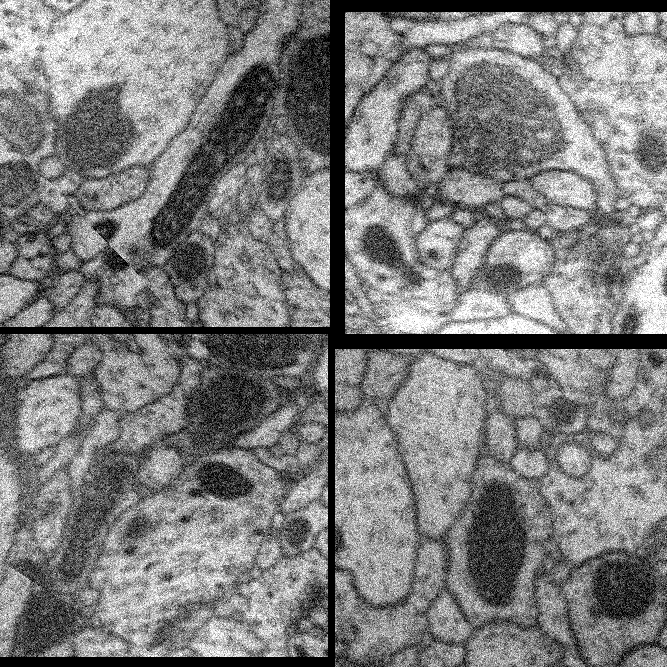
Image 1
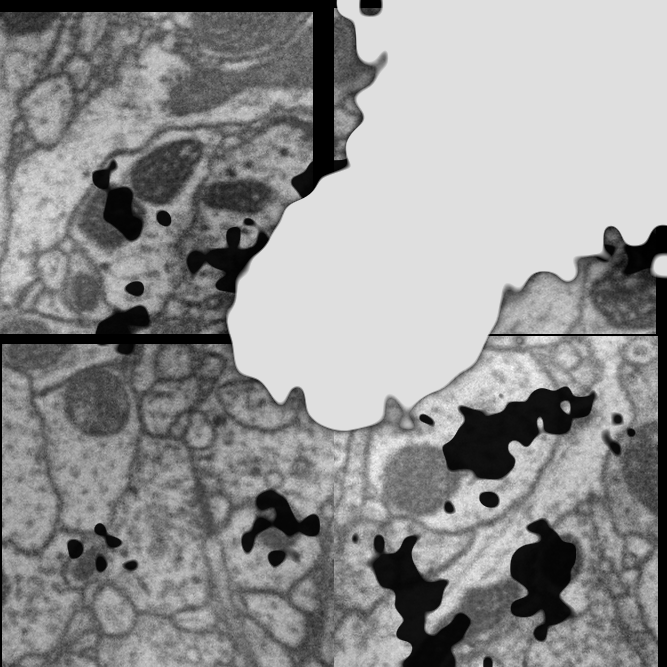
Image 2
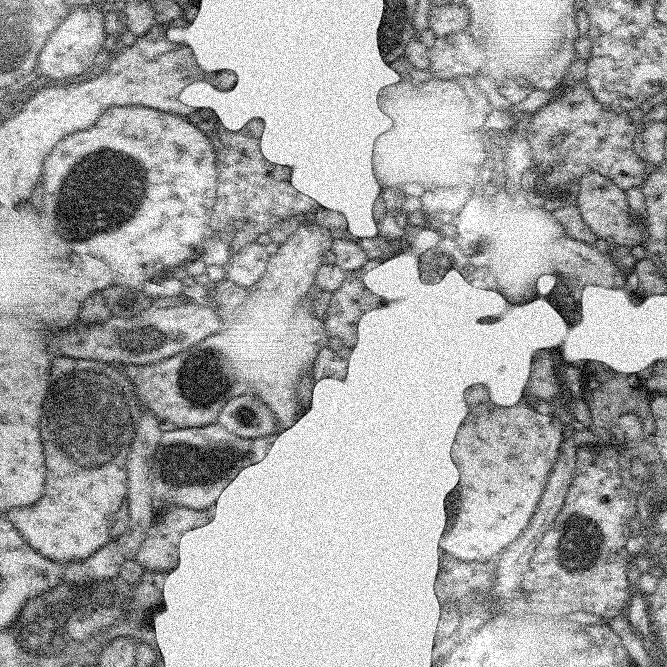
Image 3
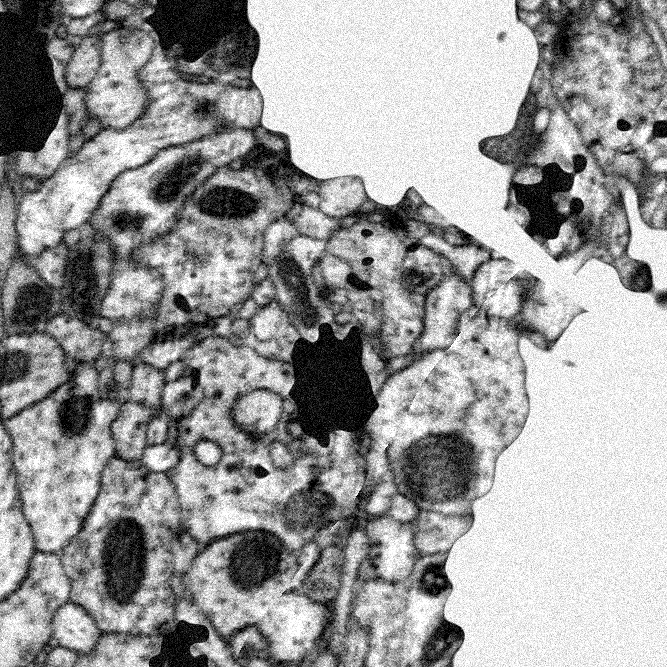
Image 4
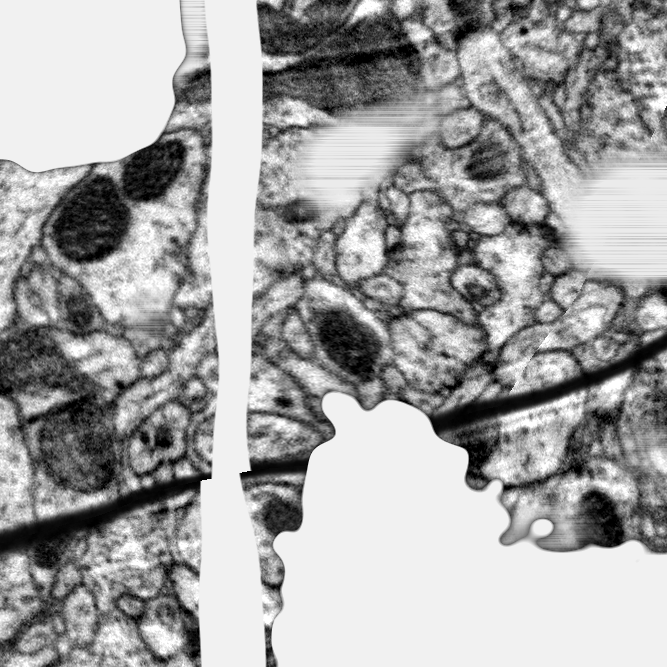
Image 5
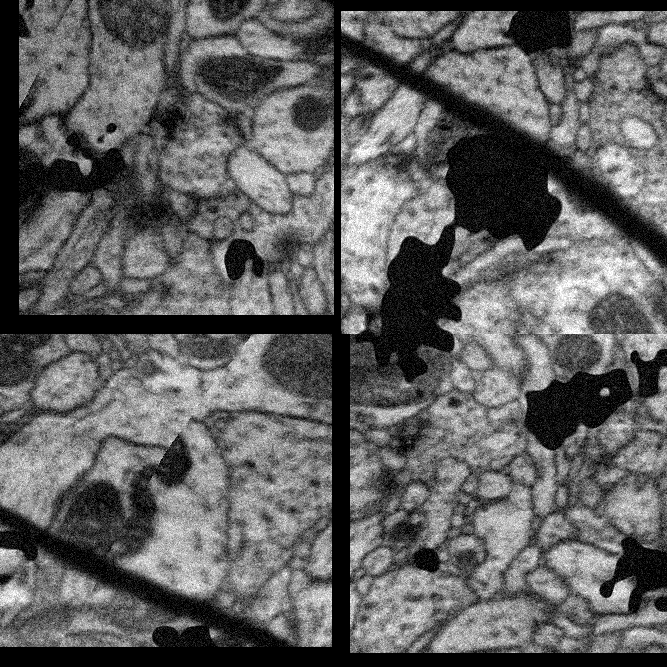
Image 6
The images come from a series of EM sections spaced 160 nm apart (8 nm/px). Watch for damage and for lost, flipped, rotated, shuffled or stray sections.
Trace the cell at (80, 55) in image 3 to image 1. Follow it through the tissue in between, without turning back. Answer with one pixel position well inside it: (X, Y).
(49, 407)

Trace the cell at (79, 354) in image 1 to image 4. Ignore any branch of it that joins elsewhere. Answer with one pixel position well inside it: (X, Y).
(82, 70)

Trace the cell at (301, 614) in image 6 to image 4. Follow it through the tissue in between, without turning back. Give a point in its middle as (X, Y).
(308, 307)

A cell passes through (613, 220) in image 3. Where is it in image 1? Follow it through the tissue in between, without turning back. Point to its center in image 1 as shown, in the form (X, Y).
(515, 121)

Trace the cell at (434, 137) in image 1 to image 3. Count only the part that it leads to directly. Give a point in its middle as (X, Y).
(460, 55)

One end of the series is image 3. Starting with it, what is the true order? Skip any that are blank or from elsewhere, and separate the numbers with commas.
3, 6, 5, 2, 4, 1

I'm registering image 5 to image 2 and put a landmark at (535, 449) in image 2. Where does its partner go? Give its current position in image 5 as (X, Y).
(567, 406)

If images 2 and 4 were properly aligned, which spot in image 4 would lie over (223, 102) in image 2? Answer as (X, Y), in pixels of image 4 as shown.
(229, 109)

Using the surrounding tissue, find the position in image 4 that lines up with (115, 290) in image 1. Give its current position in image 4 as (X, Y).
(430, 613)

